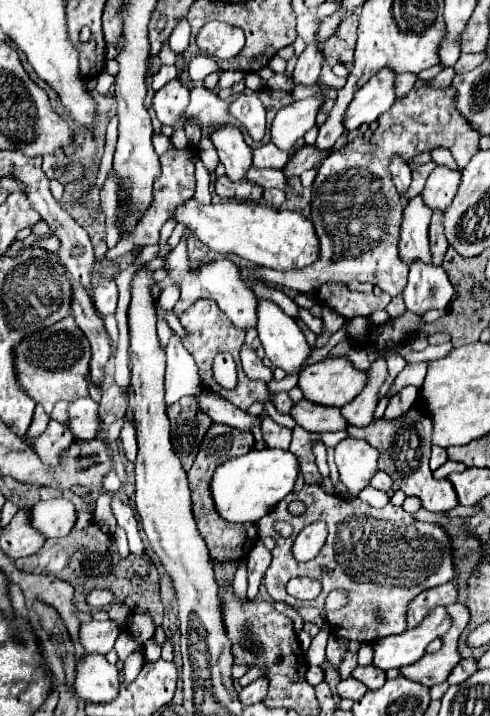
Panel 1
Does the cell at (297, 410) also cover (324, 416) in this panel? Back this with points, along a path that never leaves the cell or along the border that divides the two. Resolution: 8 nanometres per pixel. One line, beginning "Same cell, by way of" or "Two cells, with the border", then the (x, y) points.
Same cell, by way of (310, 418)

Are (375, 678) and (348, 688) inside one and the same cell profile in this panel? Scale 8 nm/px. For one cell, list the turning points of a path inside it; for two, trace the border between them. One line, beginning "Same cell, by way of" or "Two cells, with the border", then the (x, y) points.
Two cells, with the border (351, 676), (353, 677), (353, 679), (357, 679), (358, 682), (363, 683), (363, 685), (367, 687), (368, 690)

